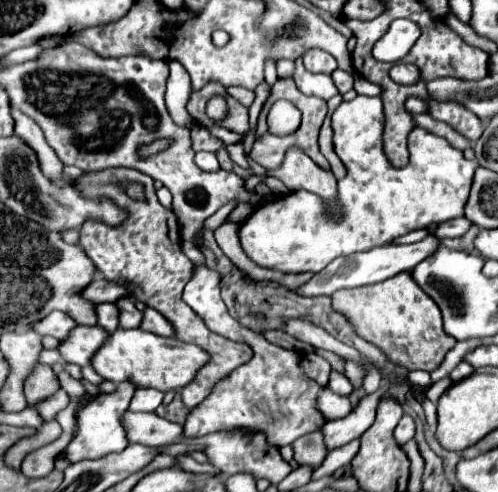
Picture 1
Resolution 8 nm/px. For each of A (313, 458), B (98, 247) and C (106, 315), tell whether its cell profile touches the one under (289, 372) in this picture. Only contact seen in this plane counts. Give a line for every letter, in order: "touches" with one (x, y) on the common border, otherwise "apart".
A: touches (305, 434)
B: touches (232, 369)
C: apart

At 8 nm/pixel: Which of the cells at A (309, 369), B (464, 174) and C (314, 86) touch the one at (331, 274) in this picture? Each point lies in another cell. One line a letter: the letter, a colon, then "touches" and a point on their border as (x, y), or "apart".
A: apart
B: touches (348, 255)
C: apart

